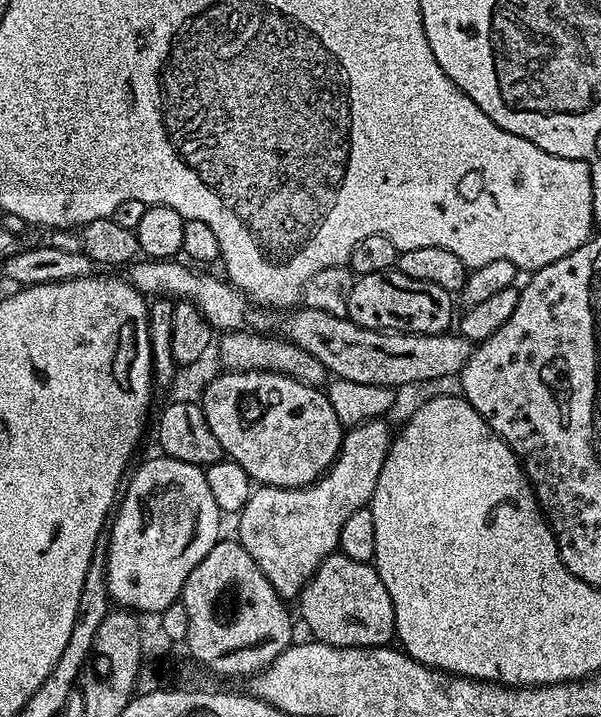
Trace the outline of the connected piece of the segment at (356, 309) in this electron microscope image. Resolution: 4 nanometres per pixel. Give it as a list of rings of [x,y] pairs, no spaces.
[[[398,270],[390,272],[379,272],[378,274],[366,274],[359,277],[354,286],[354,290],[350,290],[350,306],[348,307],[348,319],[352,320],[358,326],[363,328],[379,328],[381,332],[417,332],[418,334],[438,334],[439,332],[449,331],[450,325],[453,323],[454,312],[452,316],[452,300],[454,304],[453,293],[442,290],[442,286],[430,286],[430,282],[417,282],[414,278],[406,278],[406,274],[402,274]]]

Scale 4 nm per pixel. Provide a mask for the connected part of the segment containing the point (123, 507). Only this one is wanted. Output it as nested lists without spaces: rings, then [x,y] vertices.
[[[156,454],[134,472],[106,532],[108,595],[120,603],[117,605],[121,609],[159,614],[181,599],[184,583],[194,566],[221,540],[222,513],[210,494],[210,486],[206,486],[201,465]]]

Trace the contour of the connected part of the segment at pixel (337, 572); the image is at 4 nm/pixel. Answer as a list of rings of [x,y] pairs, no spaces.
[[[339,550],[324,557],[315,576],[300,592],[299,604],[305,626],[321,644],[332,644],[336,648],[382,648],[393,643],[394,606],[371,563],[358,562]]]

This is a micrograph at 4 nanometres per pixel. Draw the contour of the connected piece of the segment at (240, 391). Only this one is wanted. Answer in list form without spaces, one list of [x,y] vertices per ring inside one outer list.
[[[224,370],[214,377],[213,381],[206,386],[205,394],[202,399],[202,407],[204,409],[204,417],[210,426],[210,430],[214,430],[214,438],[218,438],[218,442],[222,446],[224,456],[229,460],[238,462],[238,466],[242,466],[242,470],[246,470],[246,474],[257,485],[267,486],[269,488],[305,488],[308,484],[313,484],[315,480],[319,480],[321,476],[327,472],[328,467],[336,461],[336,456],[340,452],[340,446],[344,442],[344,434],[346,428],[340,424],[338,415],[334,412],[334,407],[328,401],[327,395],[319,387],[305,384],[302,380],[295,380],[292,376],[284,376],[280,372],[270,372],[267,370]]]

